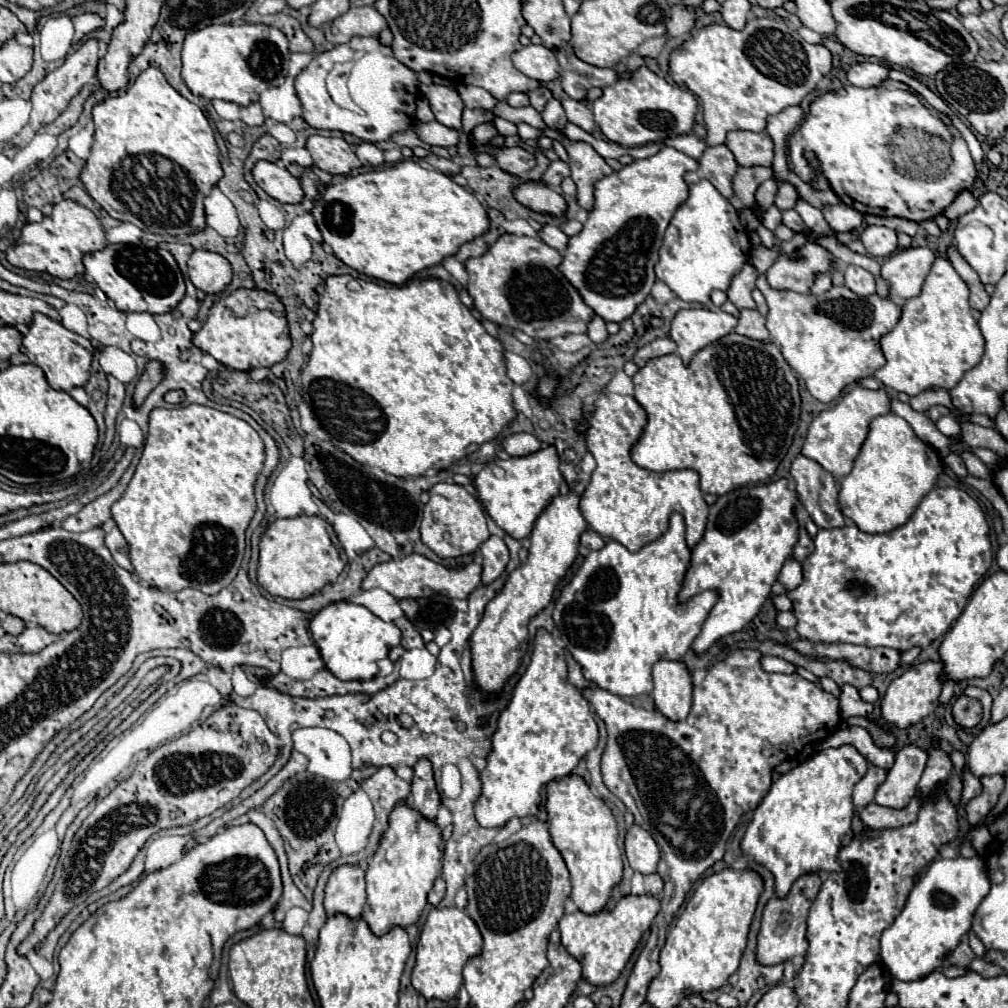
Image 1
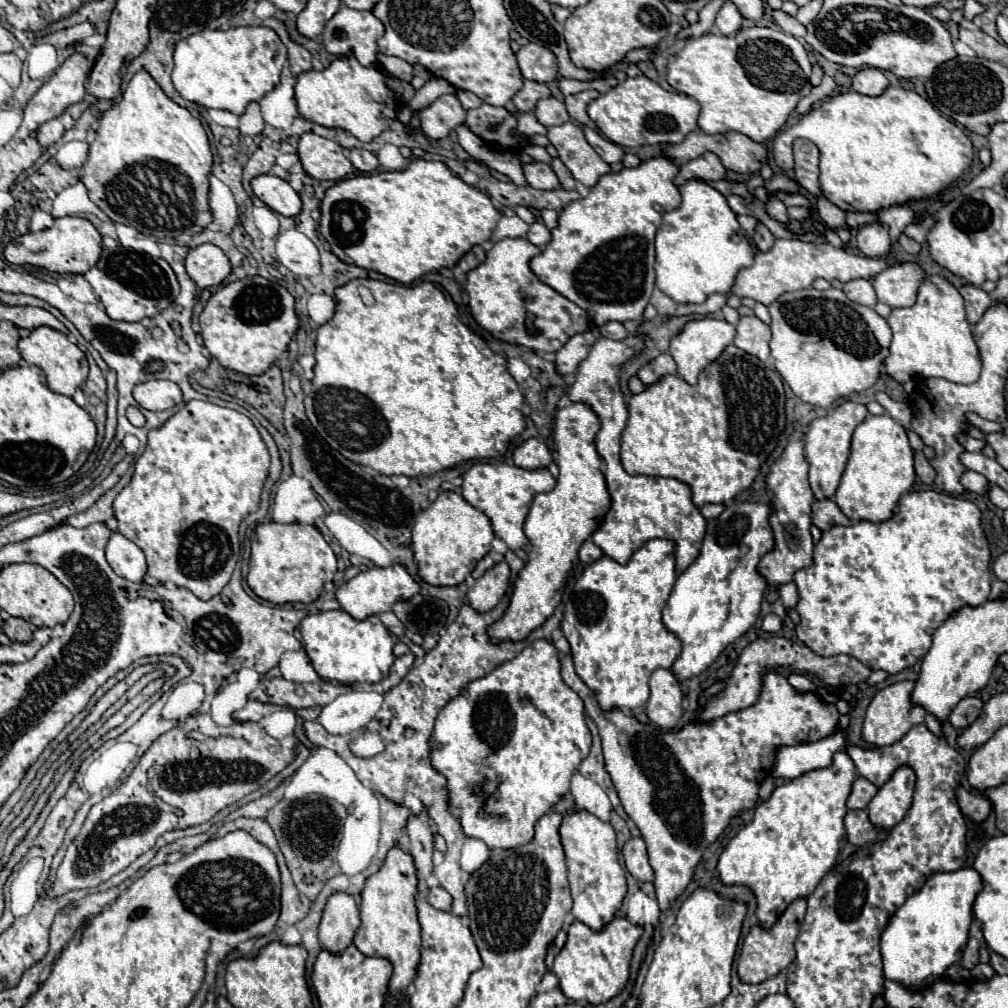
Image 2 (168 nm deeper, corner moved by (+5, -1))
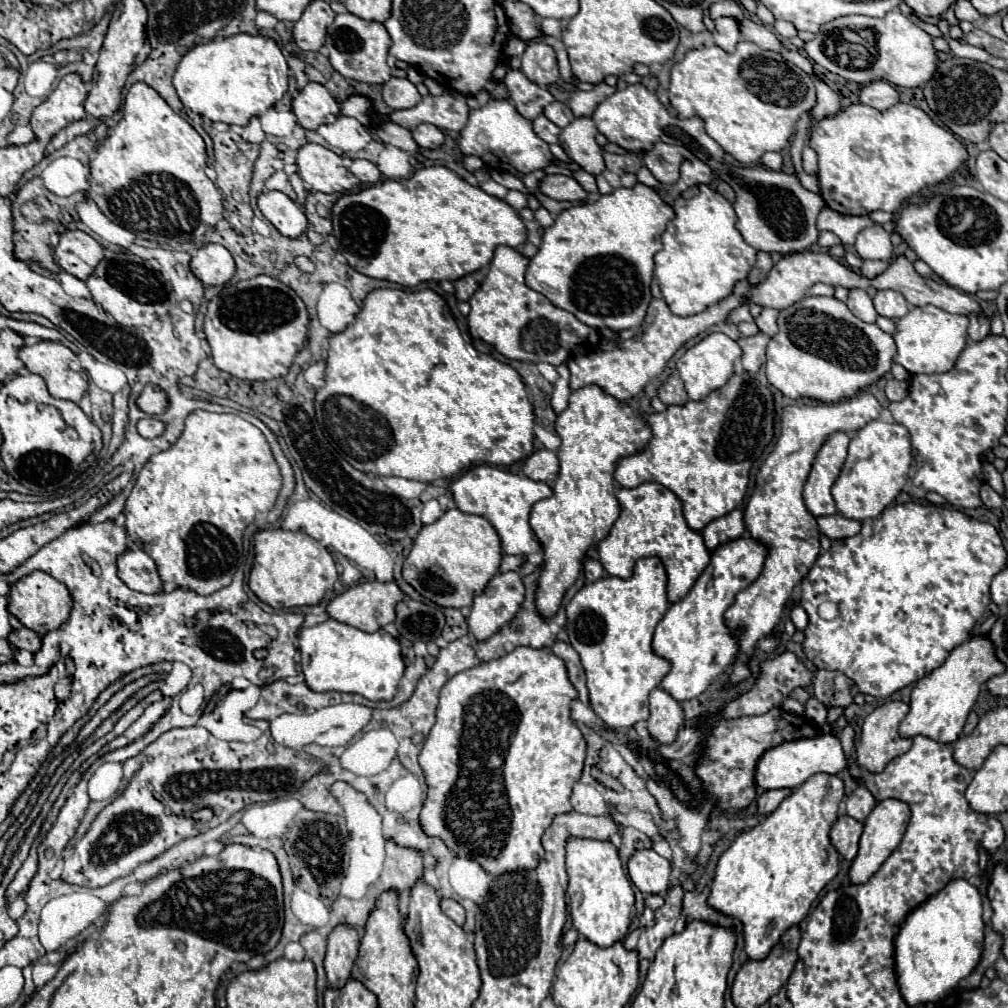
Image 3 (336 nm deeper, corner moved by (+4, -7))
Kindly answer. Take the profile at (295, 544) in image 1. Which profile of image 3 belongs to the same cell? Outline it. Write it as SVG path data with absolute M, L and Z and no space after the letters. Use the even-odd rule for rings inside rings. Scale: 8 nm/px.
M283 528L261 530L255 534L255 562L249 574L249 588L255 596L271 608L315 606L323 600L325 592L337 582L335 560L317 540L305 532L289 532Z

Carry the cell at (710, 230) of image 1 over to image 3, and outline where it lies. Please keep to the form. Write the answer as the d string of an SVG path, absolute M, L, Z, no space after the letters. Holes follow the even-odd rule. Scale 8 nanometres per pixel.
M705 184L699 186L699 194L695 194L693 198L677 198L673 210L675 218L667 224L667 230L663 234L663 250L655 254L655 276L663 300L667 302L671 312L677 316L693 316L727 298L733 292L733 286L739 280L747 278L749 270L757 260L757 250L749 246L737 230L737 214L731 202Z

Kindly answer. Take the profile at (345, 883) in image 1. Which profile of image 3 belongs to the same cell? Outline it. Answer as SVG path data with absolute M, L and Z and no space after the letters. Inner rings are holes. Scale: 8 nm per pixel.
M337 926L333 934L329 934L329 946L325 956L325 972L329 980L329 988L343 988L351 978L351 968L359 952L359 932L351 926Z

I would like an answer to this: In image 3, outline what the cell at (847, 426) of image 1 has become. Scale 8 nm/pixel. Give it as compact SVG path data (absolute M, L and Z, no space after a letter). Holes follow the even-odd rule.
M835 432L823 444L823 448L819 450L813 462L813 468L803 488L803 498L809 514L815 518L837 512L831 496L831 486L837 480L841 466L847 458L847 444L849 444L849 436L843 432Z

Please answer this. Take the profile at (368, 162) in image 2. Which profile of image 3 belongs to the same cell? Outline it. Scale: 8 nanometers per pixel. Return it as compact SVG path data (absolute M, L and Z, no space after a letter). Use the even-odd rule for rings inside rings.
M353 160L351 164L351 174L355 174L363 184L377 184L381 180L381 172L379 168L369 162L369 160Z

